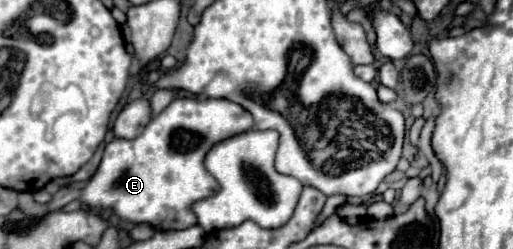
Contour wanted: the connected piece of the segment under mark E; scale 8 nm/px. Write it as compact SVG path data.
M174 99L156 115L144 131L128 141L114 139L106 145L100 167L84 189L62 187L48 203L40 205L30 193L18 193L18 211L28 219L38 219L48 211L62 209L74 199L82 199L90 209L114 209L116 215L130 223L148 223L154 229L186 229L196 225L190 205L202 197L212 197L218 183L206 173L206 153L226 137L244 133L254 127L254 117L238 103L226 99Z

